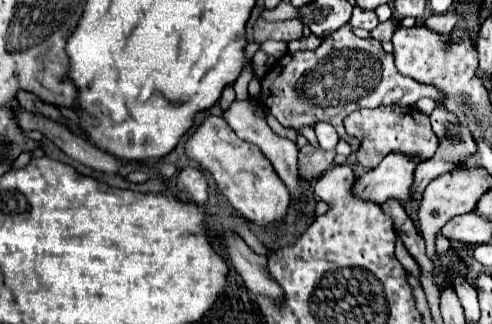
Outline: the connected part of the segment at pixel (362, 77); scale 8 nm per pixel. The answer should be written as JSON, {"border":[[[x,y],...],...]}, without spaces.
{"border":[[[348,26],[338,28],[336,32],[332,32],[328,38],[322,40],[322,44],[318,46],[318,60],[316,60],[316,52],[314,50],[300,50],[300,52],[286,52],[280,60],[276,60],[276,64],[266,72],[266,76],[262,78],[262,92],[258,96],[260,104],[266,104],[270,98],[274,96],[290,96],[290,104],[280,104],[284,106],[284,118],[282,122],[288,124],[288,112],[290,112],[290,128],[292,130],[300,130],[306,124],[308,126],[316,126],[318,122],[328,122],[336,128],[340,140],[348,142],[352,146],[352,152],[358,152],[360,144],[358,140],[346,136],[342,120],[360,108],[378,108],[378,106],[388,106],[388,104],[398,104],[398,106],[414,106],[416,100],[428,96],[436,102],[440,102],[442,94],[436,88],[430,88],[426,84],[418,84],[406,76],[402,76],[396,66],[394,66],[394,56],[390,52],[384,52],[382,44],[374,38],[358,38],[354,36]]]}

